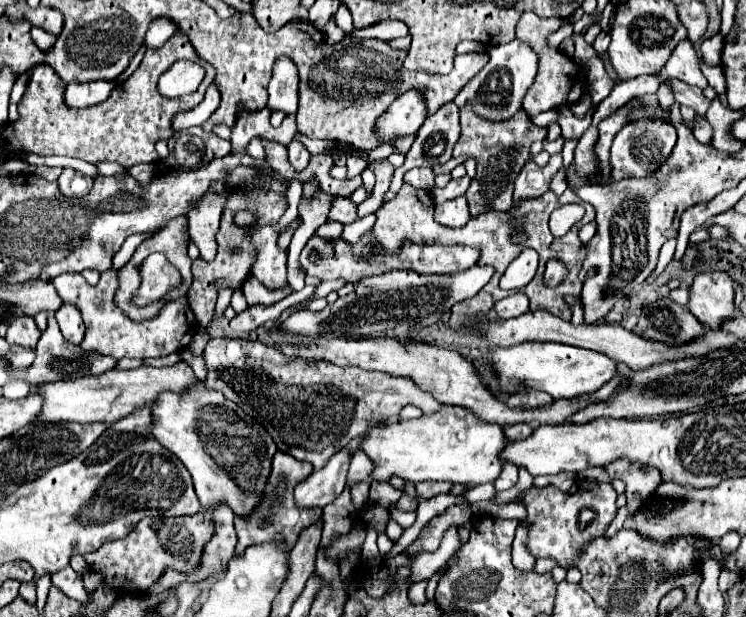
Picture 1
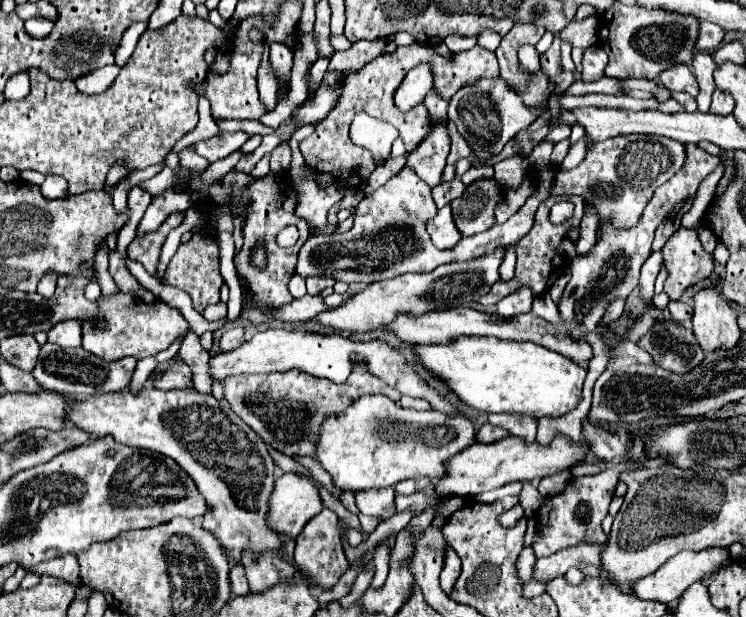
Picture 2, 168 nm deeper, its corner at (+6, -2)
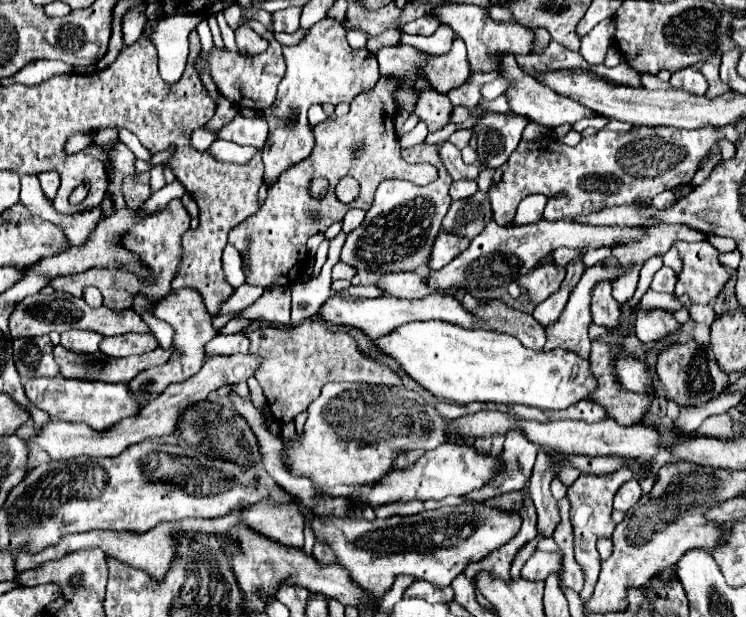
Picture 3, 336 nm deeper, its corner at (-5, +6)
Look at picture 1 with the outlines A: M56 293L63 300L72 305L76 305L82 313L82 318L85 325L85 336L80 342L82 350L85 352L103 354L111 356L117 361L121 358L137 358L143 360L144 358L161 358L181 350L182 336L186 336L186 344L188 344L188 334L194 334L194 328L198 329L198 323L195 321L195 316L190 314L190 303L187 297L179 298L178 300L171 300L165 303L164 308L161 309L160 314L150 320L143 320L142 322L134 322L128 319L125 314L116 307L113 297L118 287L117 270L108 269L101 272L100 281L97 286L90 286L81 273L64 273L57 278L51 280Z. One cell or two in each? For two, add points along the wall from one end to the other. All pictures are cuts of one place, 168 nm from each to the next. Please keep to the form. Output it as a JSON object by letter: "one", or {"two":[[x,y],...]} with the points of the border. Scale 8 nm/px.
{"A":"one"}

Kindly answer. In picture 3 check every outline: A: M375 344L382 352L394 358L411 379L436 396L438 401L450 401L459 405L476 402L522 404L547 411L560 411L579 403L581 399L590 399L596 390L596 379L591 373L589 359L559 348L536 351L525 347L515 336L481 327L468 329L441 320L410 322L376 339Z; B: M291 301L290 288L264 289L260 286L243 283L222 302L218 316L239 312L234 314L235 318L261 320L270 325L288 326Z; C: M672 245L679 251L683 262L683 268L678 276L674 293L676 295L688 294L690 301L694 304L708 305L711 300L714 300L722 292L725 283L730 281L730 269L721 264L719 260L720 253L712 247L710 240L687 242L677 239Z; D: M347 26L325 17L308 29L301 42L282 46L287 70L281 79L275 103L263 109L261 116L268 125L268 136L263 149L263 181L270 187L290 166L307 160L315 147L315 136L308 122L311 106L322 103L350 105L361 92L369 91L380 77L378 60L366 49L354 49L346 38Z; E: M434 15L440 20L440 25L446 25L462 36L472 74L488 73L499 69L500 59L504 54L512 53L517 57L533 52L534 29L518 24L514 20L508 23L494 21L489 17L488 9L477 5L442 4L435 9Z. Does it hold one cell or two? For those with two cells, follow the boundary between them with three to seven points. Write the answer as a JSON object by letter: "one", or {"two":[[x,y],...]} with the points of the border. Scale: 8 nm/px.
{"A":"one","B":{"two":[[264,289],[251,305],[239,312]]},"C":"one","D":"one","E":"one"}

